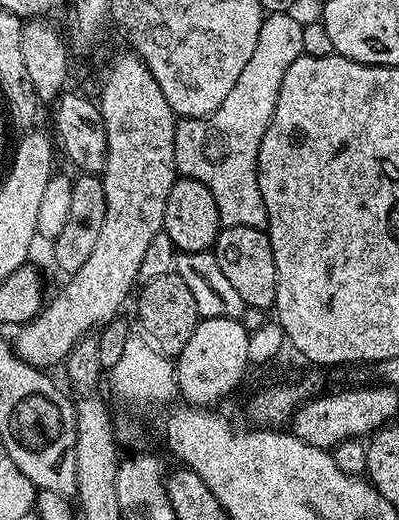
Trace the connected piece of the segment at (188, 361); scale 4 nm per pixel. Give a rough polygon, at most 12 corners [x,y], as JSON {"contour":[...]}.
{"contour":[[201,319],[175,357],[186,404],[209,409],[245,379],[250,332]]}

